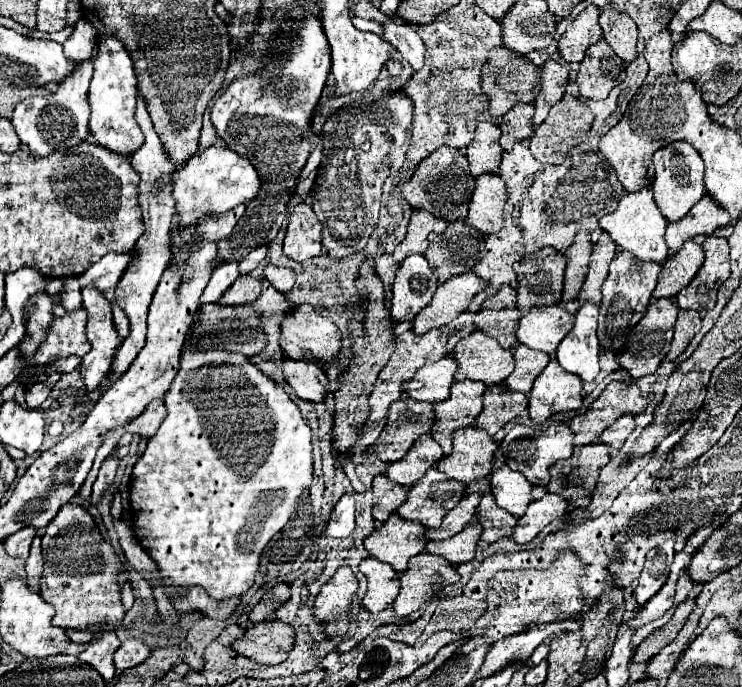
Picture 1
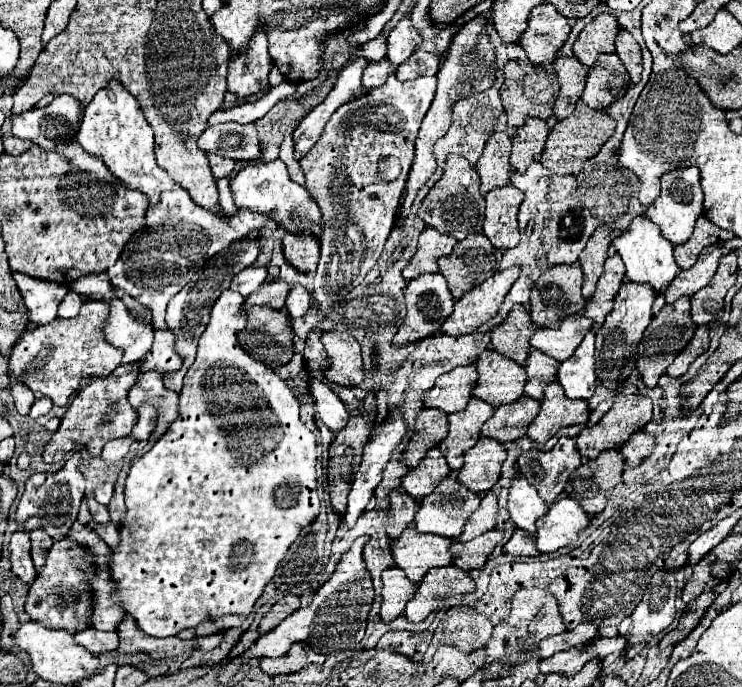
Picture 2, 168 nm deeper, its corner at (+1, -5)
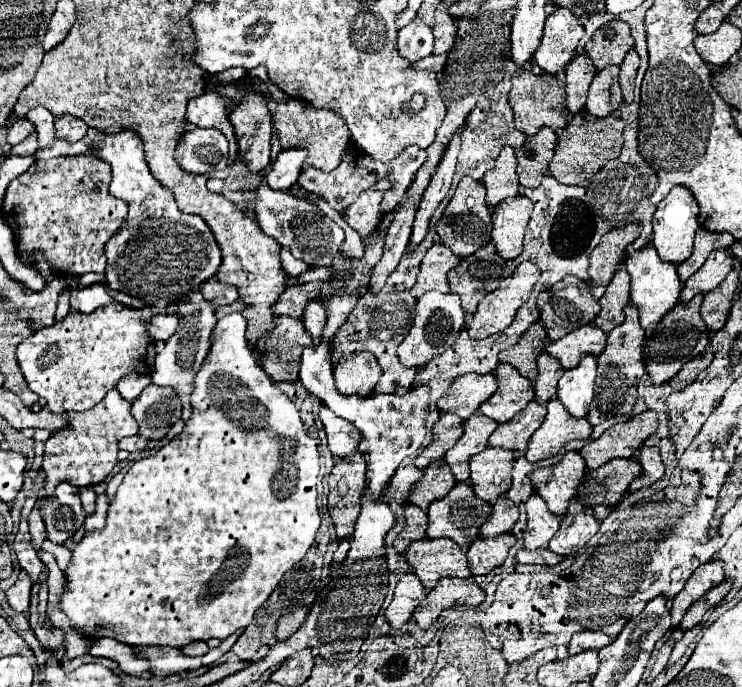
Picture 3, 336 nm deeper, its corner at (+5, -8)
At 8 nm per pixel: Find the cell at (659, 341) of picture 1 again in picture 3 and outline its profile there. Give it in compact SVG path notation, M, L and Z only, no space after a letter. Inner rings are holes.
M703 294L691 298L687 304L677 304L675 308L671 308L669 314L661 318L657 328L645 338L643 360L645 360L645 368L653 384L669 382L679 372L683 362L695 358L695 354L701 354L705 350L709 342L709 332L707 332L705 322L699 316L701 300L703 300Z

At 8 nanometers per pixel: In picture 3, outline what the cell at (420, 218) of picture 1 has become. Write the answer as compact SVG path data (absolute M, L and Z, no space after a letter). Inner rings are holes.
M435 242L419 268L417 274L417 282L411 288L413 298L419 298L423 292L427 290L439 290L439 292L449 292L449 284L447 284L447 272L451 268L455 268L461 262L461 258L457 258L447 246Z

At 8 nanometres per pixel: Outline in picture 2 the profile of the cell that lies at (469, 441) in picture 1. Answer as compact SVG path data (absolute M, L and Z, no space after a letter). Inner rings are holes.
M481 437L475 447L463 455L463 469L459 469L457 479L473 493L489 491L501 477L501 465L507 459L505 447L495 441Z

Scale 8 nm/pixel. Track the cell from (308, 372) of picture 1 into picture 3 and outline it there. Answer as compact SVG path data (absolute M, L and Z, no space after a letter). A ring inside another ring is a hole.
M321 404L319 408L319 418L323 422L327 440L329 440L329 450L333 452L333 456L351 456L355 452L355 448L359 446L359 430L355 430L355 426L351 426L351 422L335 416L325 404Z

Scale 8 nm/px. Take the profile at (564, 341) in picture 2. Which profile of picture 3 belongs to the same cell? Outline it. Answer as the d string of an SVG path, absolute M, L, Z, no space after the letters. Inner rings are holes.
M585 324L571 330L561 340L545 344L543 350L553 358L557 358L561 366L567 370L567 368L575 368L575 364L579 364L579 358L583 354L593 354L593 356L601 354L605 346L605 338L607 336L603 330L599 330L593 324Z

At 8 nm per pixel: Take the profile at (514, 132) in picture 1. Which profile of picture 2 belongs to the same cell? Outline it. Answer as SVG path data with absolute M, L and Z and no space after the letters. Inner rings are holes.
M527 119L527 123L515 129L513 135L513 151L511 151L511 165L515 171L525 173L533 161L539 161L545 141L549 137L549 127L543 119Z

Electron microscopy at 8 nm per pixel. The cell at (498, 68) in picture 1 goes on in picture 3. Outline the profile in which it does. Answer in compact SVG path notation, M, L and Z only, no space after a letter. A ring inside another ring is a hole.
M521 70L519 74L511 78L511 84L513 86L507 94L507 100L513 110L517 130L521 130L527 136L533 136L541 126L549 126L557 134L559 130L563 130L563 126L569 122L569 114L563 108L563 100L565 100L565 74L563 72L555 72L555 74L543 72L537 76L529 70Z

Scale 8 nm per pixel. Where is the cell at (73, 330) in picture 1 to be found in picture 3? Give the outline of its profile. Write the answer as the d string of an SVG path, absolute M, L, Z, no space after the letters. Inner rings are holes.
M115 302L89 314L69 312L61 324L37 330L17 346L17 362L29 390L45 398L47 408L55 414L93 408L123 374L151 372L155 348L145 326L151 316L147 308L135 310Z

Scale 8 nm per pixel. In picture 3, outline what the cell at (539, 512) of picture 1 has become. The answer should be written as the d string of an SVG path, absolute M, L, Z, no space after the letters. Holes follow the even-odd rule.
M573 502L569 512L561 516L557 534L549 540L549 550L559 556L575 554L593 534L597 534L599 522L593 518L593 510Z

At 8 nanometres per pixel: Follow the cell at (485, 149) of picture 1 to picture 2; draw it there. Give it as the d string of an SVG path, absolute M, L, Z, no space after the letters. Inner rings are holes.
M493 133L485 145L481 159L477 161L475 169L481 177L481 193L487 195L497 187L509 185L511 177L511 139L507 133Z

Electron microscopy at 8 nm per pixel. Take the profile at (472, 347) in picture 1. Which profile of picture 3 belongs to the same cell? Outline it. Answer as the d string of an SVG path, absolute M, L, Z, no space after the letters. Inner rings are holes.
M499 364L493 372L499 388L479 406L479 412L493 418L495 422L507 422L519 410L523 410L527 402L533 400L533 384L523 378L511 364Z

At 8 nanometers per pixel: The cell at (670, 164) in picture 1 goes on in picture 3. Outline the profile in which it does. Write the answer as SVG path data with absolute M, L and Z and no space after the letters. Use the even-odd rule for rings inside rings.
M673 186L671 192L659 202L653 214L653 246L663 260L679 264L687 256L691 256L693 236L699 228L697 216L699 216L699 204L687 186Z

